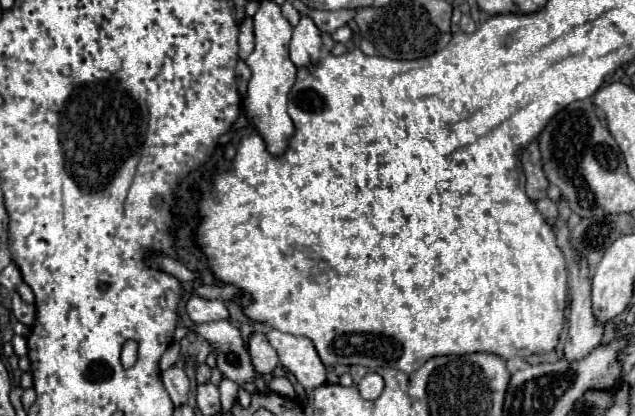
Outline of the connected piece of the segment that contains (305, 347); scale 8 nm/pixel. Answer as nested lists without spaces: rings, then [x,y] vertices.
[[[270,330],[266,338],[278,352],[280,364],[296,376],[300,386],[312,390],[326,382],[326,368],[308,338],[284,334],[280,330]]]

